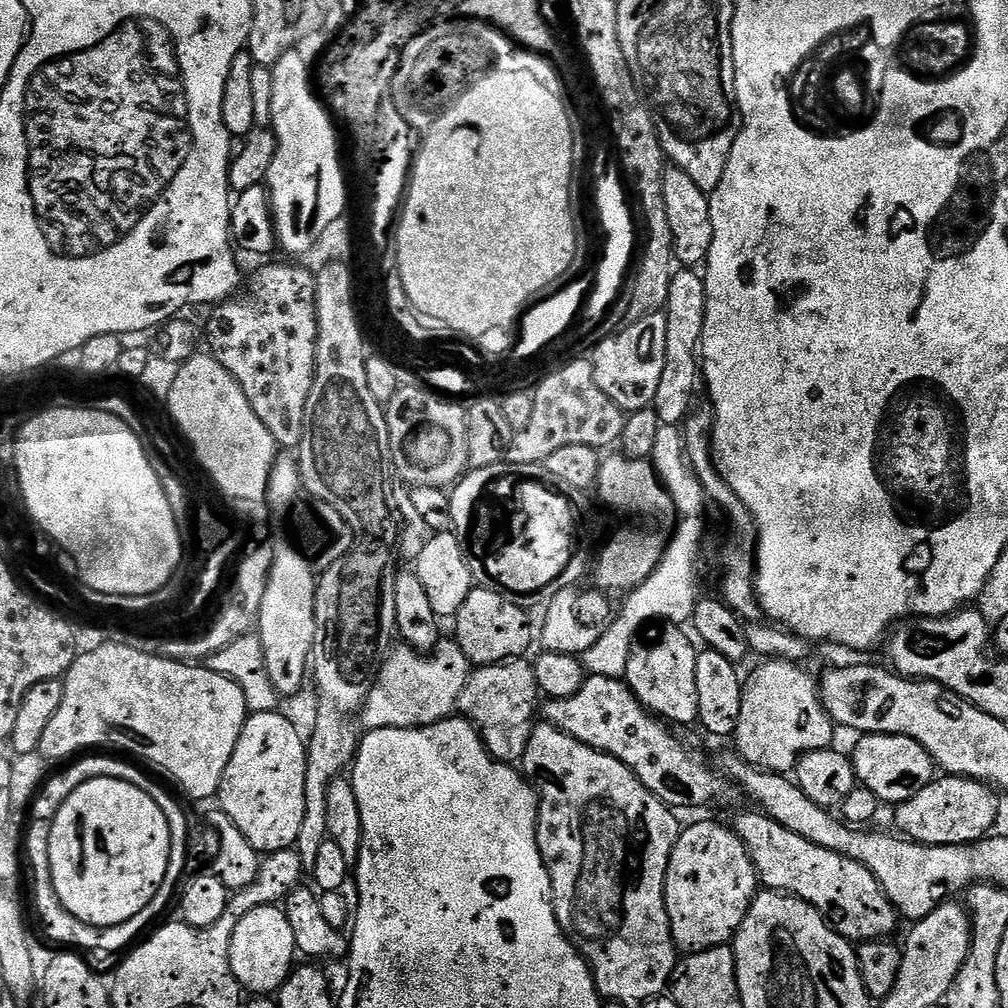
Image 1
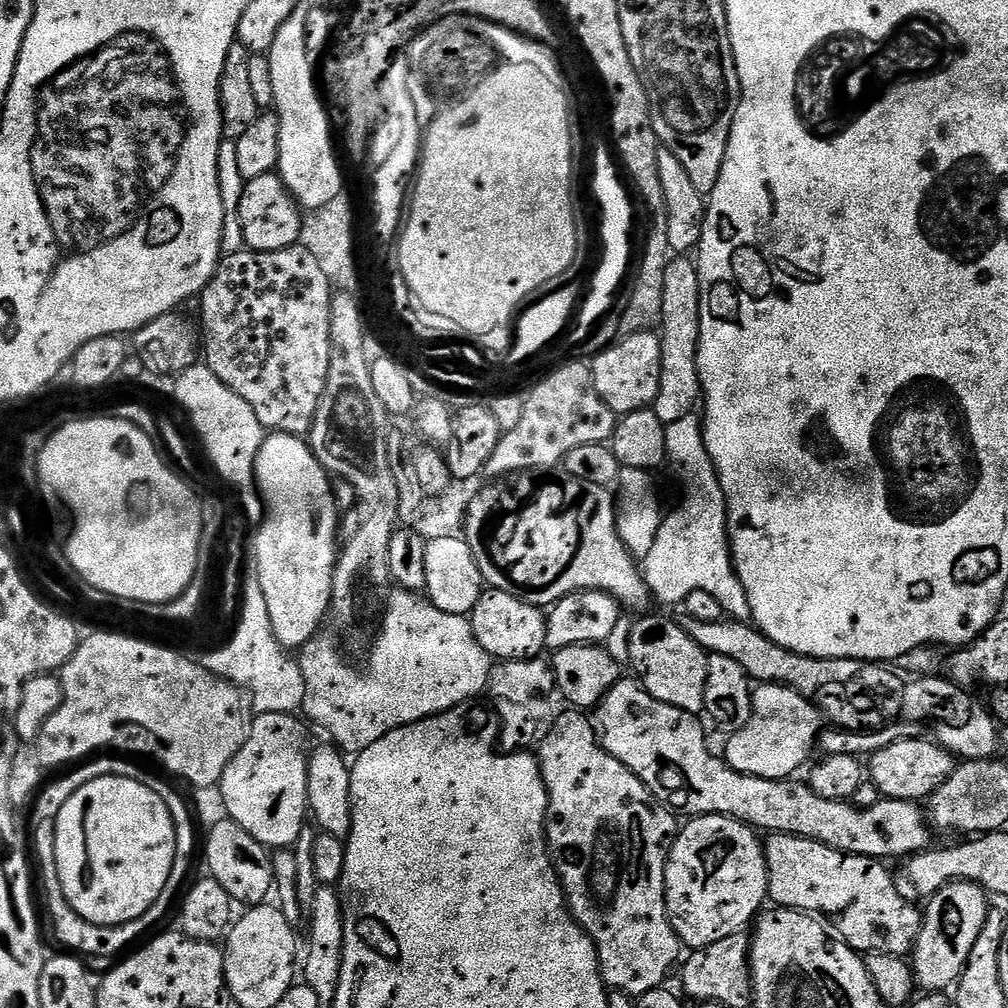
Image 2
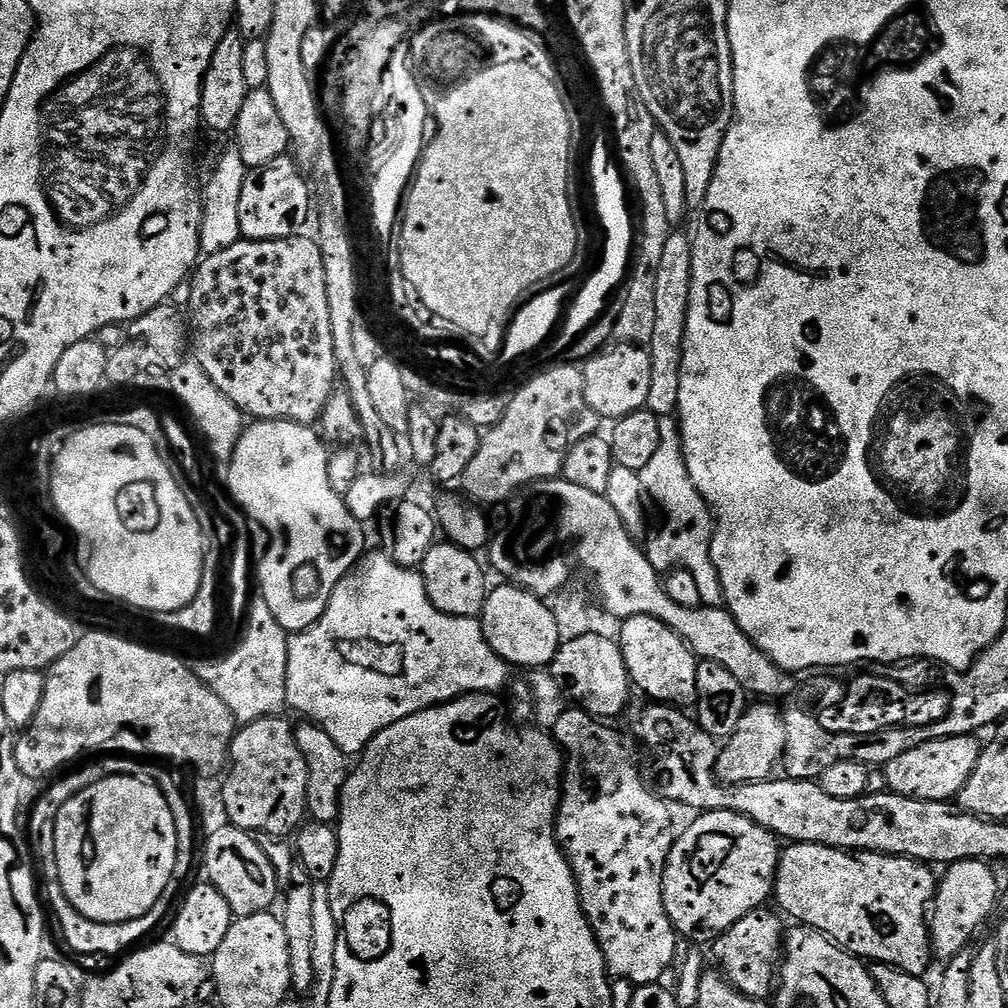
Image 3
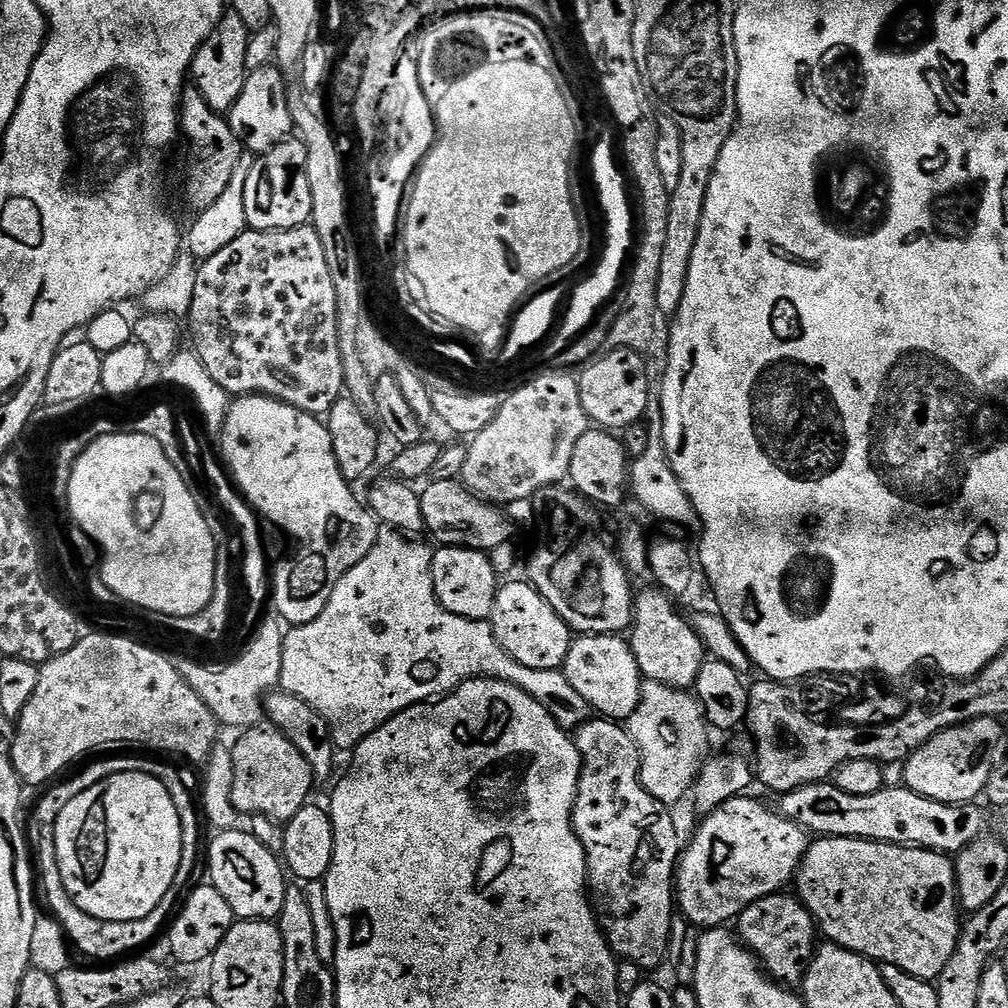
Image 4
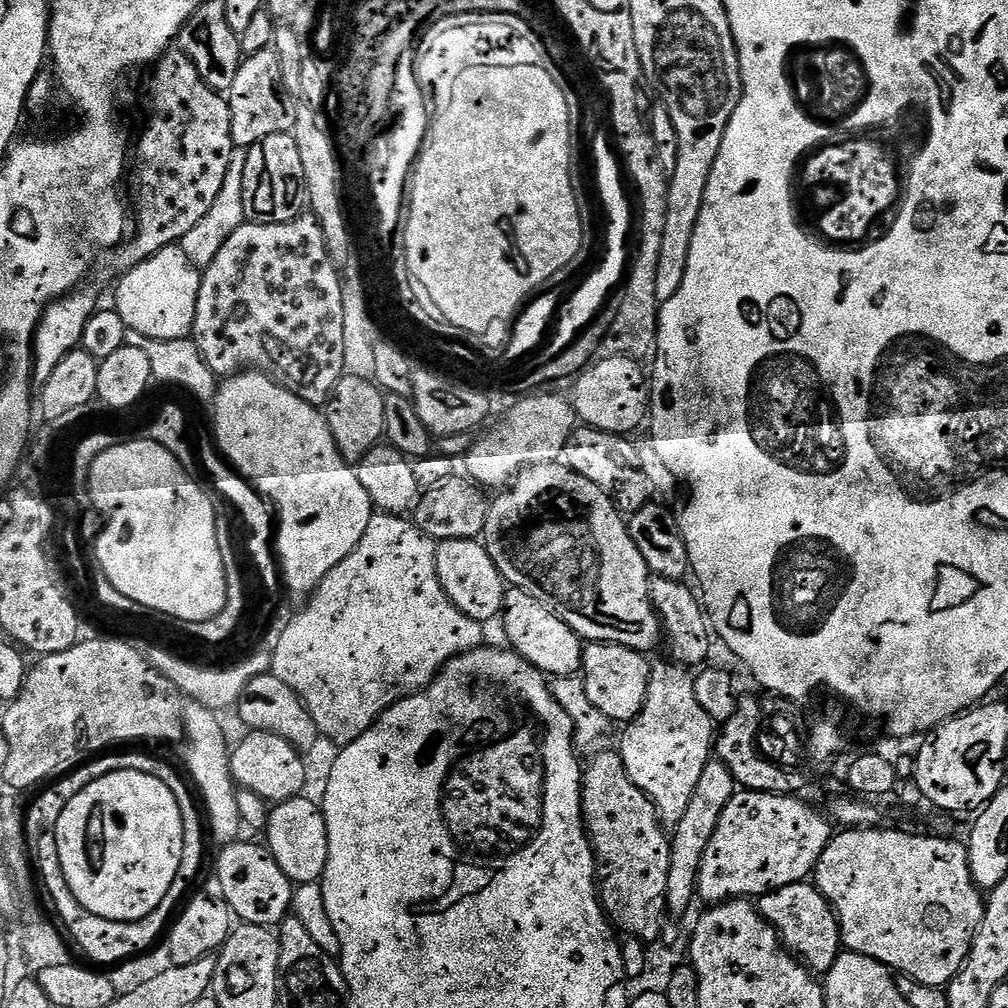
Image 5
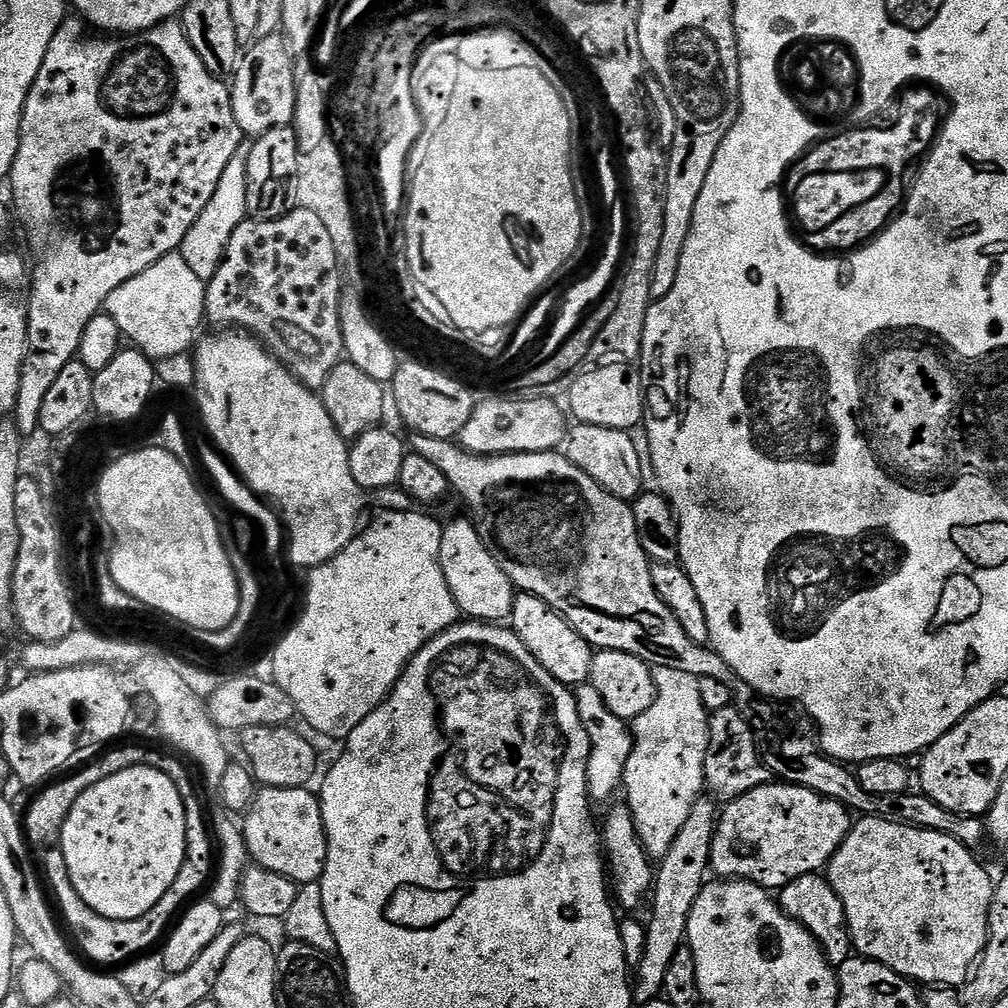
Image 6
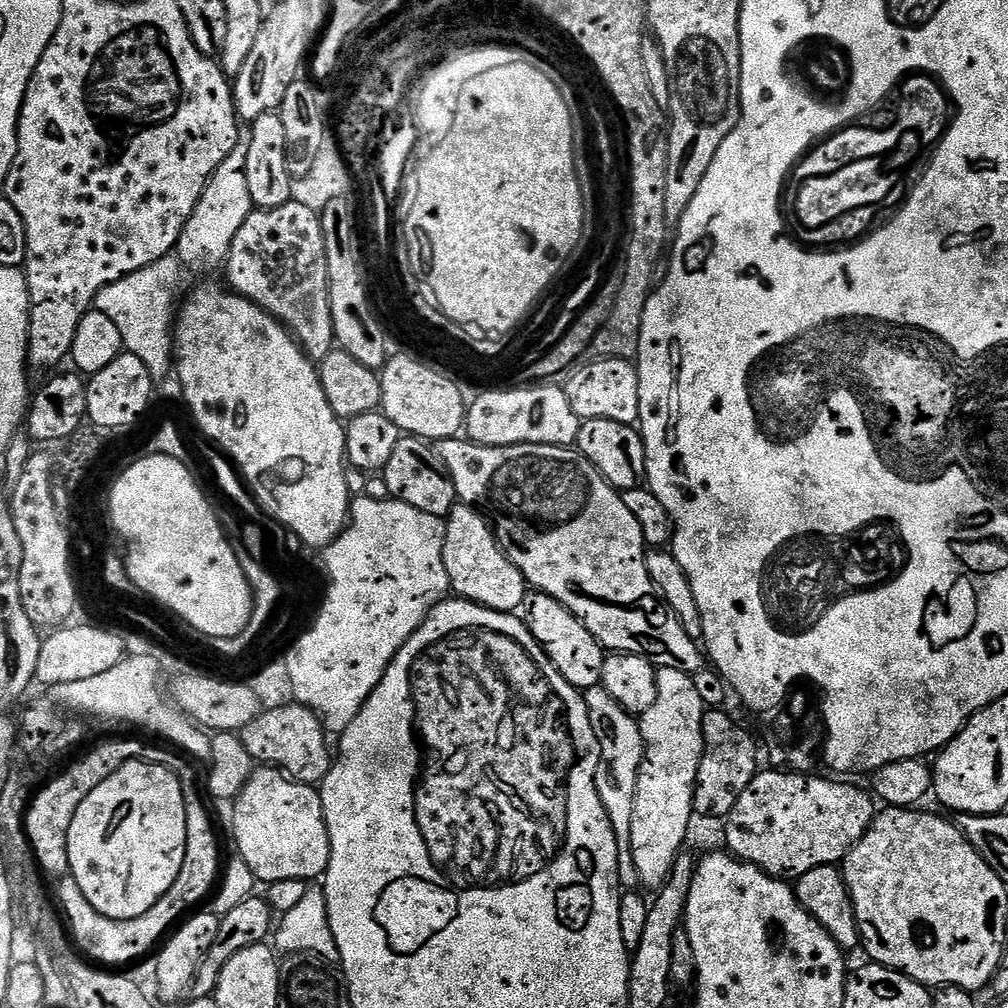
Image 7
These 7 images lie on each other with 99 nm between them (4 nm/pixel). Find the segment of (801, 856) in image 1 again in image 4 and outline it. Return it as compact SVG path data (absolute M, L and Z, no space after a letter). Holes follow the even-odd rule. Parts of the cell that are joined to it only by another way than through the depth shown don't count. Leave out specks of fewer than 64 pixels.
M841 836L816 838L809 843L804 861L801 862L800 869L795 874L794 892L804 903L809 914L816 920L817 929L823 935L825 932L828 935L825 937L831 943L839 944L841 948L848 948L873 962L898 966L902 970L906 970L906 974L914 974L914 978L922 978L933 982L939 981L942 970L946 966L946 962L950 962L960 937L962 914L958 909L956 899L956 865L945 853L931 852L929 848L909 848L906 844L883 844L877 840L855 840L854 838L842 838Z

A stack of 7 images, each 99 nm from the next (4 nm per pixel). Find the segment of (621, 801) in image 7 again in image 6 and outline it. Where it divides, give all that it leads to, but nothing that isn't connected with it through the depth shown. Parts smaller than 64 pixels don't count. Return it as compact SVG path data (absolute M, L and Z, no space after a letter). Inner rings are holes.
M589 682L581 684L575 689L576 705L578 714L582 718L582 726L586 726L586 734L590 734L590 762L586 770L588 779L588 794L593 801L608 800L611 801L615 792L621 791L624 782L624 771L626 762L632 753L632 730L629 721L618 718L602 702L602 694L594 690L594 686Z

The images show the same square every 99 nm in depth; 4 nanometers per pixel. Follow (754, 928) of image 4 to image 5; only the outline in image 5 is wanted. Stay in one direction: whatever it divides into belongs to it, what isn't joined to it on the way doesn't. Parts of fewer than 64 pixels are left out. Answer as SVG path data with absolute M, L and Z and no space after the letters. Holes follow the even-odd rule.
M801 882L782 886L759 897L758 907L764 921L779 934L785 948L813 974L827 974L842 951L840 923L832 904L816 889L815 883Z

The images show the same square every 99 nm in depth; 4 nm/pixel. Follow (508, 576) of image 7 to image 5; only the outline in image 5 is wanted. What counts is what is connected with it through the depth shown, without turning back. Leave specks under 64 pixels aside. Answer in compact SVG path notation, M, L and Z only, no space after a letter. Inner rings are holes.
M479 539L442 540L436 545L436 565L440 584L450 602L472 620L489 622L504 611L506 581Z

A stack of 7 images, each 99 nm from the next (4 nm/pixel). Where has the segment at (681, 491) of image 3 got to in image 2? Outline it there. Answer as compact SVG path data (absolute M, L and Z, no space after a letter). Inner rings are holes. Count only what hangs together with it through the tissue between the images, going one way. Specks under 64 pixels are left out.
M693 414L667 425L665 440L667 459L676 467L684 497L672 513L663 517L654 546L642 560L644 585L658 603L676 606L683 605L686 594L706 590L722 606L727 619L748 624L752 620L750 602L732 565L732 549L728 546L728 502L704 445L701 417Z

